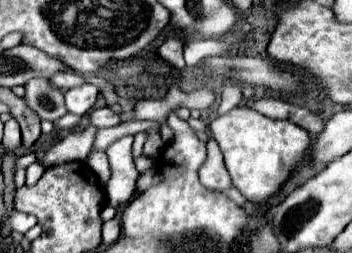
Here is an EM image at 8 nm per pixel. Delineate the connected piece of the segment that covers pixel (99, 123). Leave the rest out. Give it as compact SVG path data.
M109 106L97 108L91 112L91 124L97 128L107 128L107 126L117 126L121 122L121 114L111 110Z

